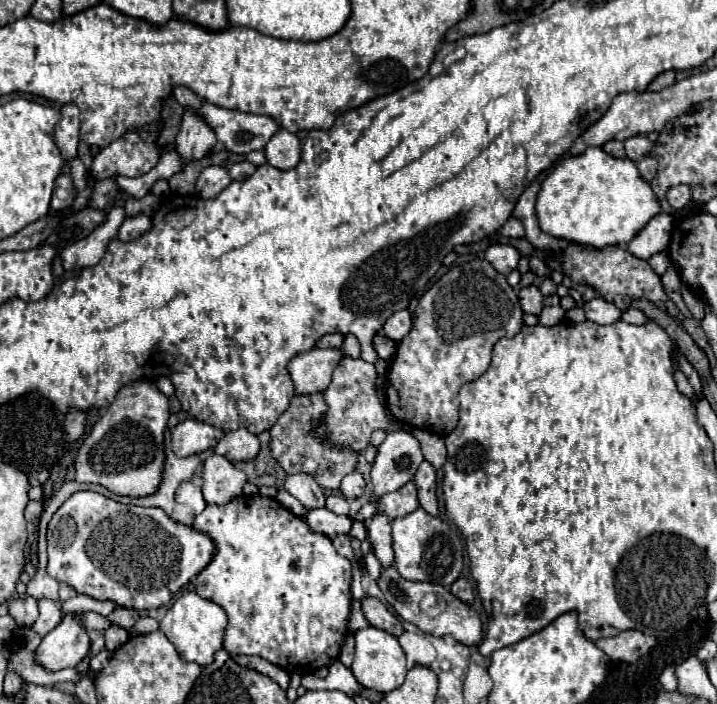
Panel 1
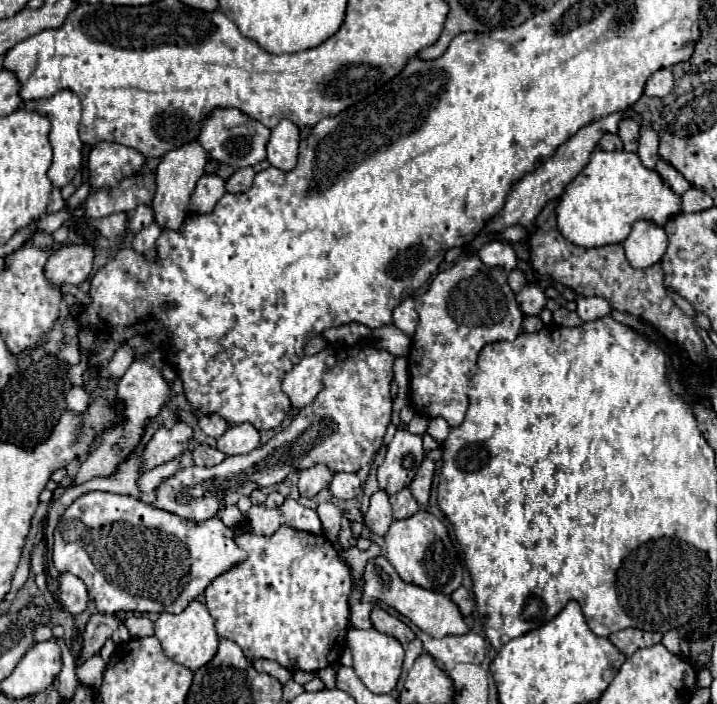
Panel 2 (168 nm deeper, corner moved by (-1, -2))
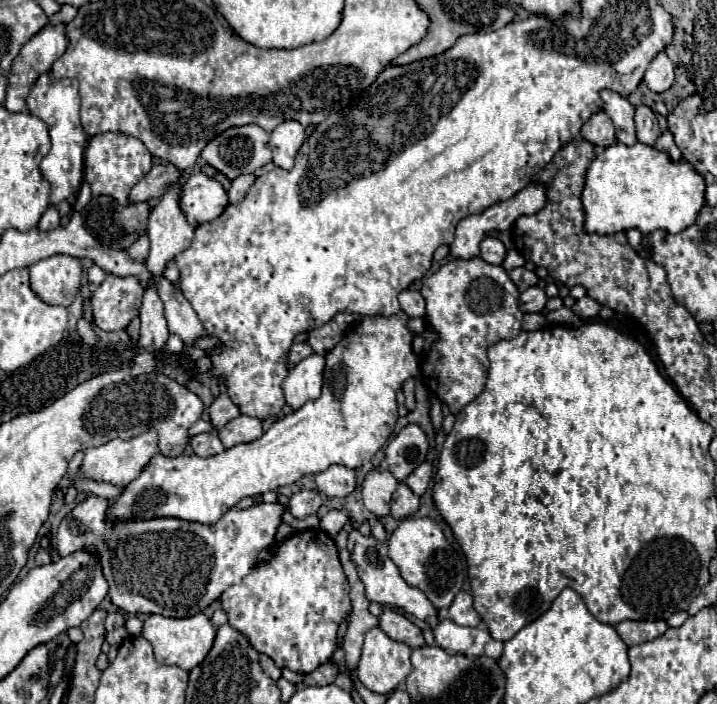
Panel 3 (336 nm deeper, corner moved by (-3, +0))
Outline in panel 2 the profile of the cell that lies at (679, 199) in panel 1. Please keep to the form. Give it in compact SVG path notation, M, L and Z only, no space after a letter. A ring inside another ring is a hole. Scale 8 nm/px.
M660 159L660 163L656 165L656 171L658 171L658 175L662 177L664 185L670 187L676 195L684 195L684 193L690 189L690 183L688 183L674 167L670 167L666 161Z

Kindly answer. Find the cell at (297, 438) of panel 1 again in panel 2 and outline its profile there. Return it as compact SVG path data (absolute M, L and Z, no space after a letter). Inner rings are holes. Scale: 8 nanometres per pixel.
M314 465L308 469L300 469L298 471L298 491L304 497L314 497L322 489L328 489L332 477L334 477L334 471L326 465Z

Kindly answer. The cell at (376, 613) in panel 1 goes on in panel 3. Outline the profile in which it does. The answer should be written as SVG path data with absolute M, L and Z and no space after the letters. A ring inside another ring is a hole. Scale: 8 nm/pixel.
M384 609L384 613L380 615L380 629L394 641L402 641L406 645L410 645L412 649L422 647L424 645L424 635L422 631L408 621L402 613Z

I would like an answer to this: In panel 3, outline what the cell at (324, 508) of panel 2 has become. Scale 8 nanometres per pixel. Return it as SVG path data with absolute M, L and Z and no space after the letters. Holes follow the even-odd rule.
M356 529L350 531L348 551L350 551L352 561L354 561L354 565L358 567L360 579L362 579L362 583L364 583L364 587L366 587L366 597L368 597L368 601L376 601L376 603L380 603L380 605L392 605L392 607L404 609L404 611L416 615L418 619L428 619L430 625L436 625L436 623L438 623L438 619L436 619L436 613L438 613L438 611L436 611L434 605L424 597L424 593L420 593L420 589L408 585L408 583L402 579L398 567L396 567L394 561L388 557L386 549L388 549L388 545L376 541L372 535L364 537L364 535L362 535L360 531L356 531Z

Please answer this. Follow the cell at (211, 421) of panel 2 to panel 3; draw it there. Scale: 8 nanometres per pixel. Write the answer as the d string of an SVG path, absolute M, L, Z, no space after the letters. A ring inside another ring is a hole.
M224 381L220 382L219 388L220 394L218 395L218 399L216 399L216 401L210 405L210 409L208 409L210 421L214 423L216 429L222 429L230 419L234 419L234 417L240 415L238 405L234 405L232 399L228 397Z

